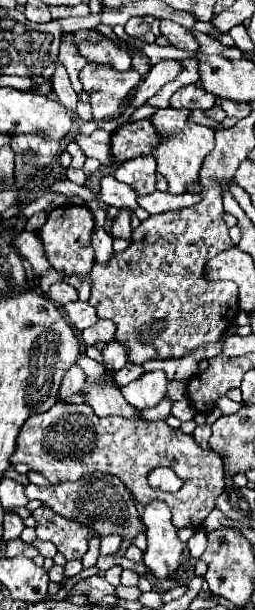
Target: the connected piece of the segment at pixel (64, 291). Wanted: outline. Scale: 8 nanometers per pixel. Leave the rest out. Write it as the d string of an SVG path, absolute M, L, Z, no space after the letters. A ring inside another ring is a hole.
M56 282L50 286L50 298L54 302L60 302L60 304L68 304L68 302L76 302L78 300L78 292L66 284L66 282Z

